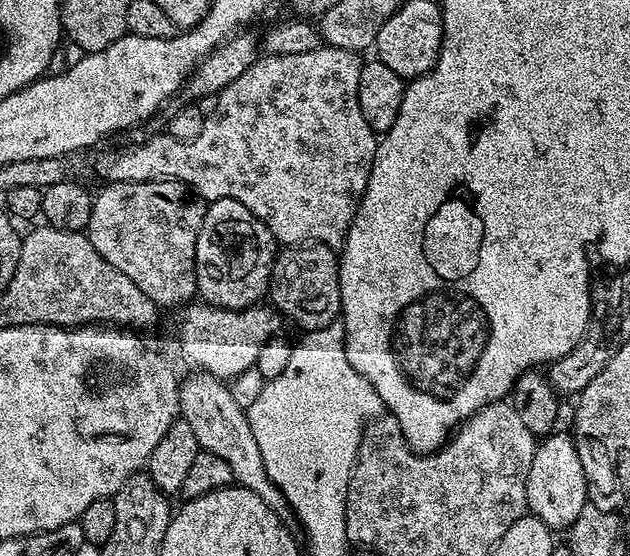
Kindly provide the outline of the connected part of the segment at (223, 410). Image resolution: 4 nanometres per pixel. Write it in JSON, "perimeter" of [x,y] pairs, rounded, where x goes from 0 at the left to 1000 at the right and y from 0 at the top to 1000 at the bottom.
{"perimeter":[[[305,671],[300,676],[300,682],[294,680],[286,692],[286,746],[290,759],[298,761],[302,772],[308,772],[308,786],[314,793],[317,808],[340,815],[340,822],[352,822],[352,829],[359,829],[359,836],[365,836],[368,860],[379,874],[410,887],[410,894],[416,894],[416,901],[422,901],[422,908],[429,908],[432,921],[443,926],[446,933],[462,935],[465,932],[463,914],[451,899],[451,888],[444,885],[441,872],[435,872],[435,865],[429,865],[429,858],[422,851],[422,836],[416,829],[416,808],[410,808],[410,793],[403,793],[403,779],[397,772],[397,757],[389,734],[384,725],[381,732],[379,721],[368,712],[368,703],[362,698],[367,694],[357,683],[341,682],[338,674]]]}

